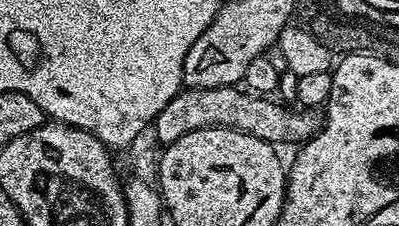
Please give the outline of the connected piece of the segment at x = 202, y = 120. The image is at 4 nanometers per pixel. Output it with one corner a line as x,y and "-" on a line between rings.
186,87
178,92
164,109
154,119
152,132
162,145
180,141
184,133
192,133
196,129
209,127
227,127
248,133
252,137
260,137
260,141
281,145
294,143
301,145
318,132
320,119
313,110
297,109
294,111
281,101
275,101
261,94
247,93
245,90
233,87
217,87
216,89
196,89

